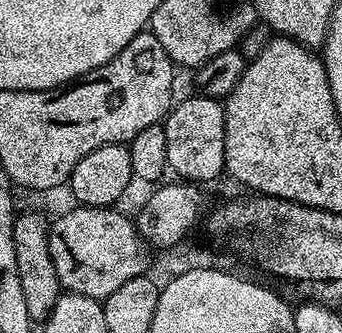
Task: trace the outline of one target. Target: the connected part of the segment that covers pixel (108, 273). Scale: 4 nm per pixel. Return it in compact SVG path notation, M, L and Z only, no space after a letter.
M83 205L73 207L63 217L53 219L49 226L47 245L51 251L51 257L56 267L56 275L59 277L61 288L68 293L88 295L92 299L103 302L112 291L124 287L128 279L141 277L147 272L150 265L151 246L143 240L138 233L135 222L124 214L117 213L114 207L99 207L97 205Z

